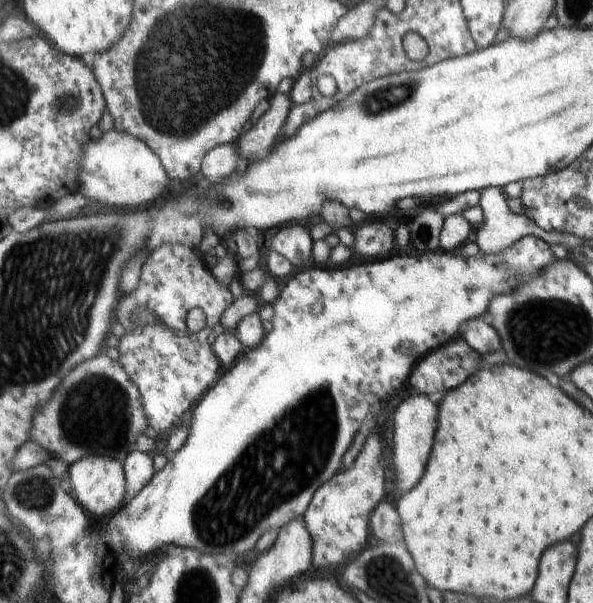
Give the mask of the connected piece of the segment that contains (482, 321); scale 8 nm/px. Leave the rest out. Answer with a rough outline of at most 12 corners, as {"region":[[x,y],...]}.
{"region":[[486,317],[459,326],[473,350],[497,352],[501,339]]}

